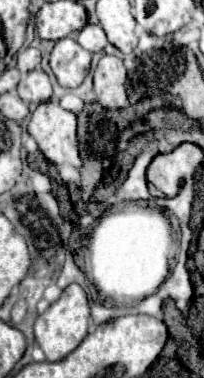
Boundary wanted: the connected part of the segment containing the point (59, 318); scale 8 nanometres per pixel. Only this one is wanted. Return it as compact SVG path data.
M72 283L68 285L60 299L56 303L52 303L42 315L36 317L34 321L34 335L36 335L36 343L40 345L40 349L46 353L48 361L60 361L64 359L70 351L74 351L78 347L78 343L82 343L82 339L88 335L88 327L90 327L90 301L86 291L78 285Z

